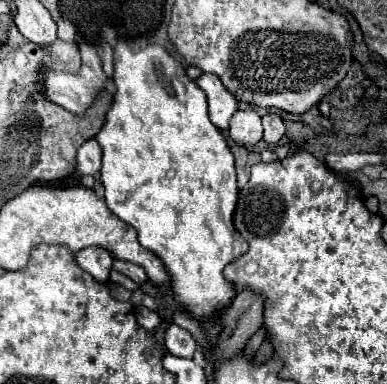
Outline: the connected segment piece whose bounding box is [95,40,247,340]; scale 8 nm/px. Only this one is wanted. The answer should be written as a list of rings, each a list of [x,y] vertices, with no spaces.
[[[121,40],[119,46],[115,46],[115,72],[113,72],[113,82],[115,82],[113,102],[111,102],[111,108],[107,110],[107,114],[105,114],[103,128],[95,136],[95,140],[99,142],[99,146],[103,150],[103,158],[101,158],[101,182],[103,182],[103,188],[105,188],[107,208],[119,220],[123,220],[125,224],[129,224],[129,226],[133,226],[137,230],[137,236],[139,236],[139,242],[141,242],[143,248],[155,252],[163,260],[163,264],[165,264],[165,268],[167,268],[167,272],[171,276],[171,284],[173,284],[173,292],[177,296],[177,302],[185,304],[189,308],[189,312],[203,324],[203,328],[207,330],[209,340],[215,340],[217,338],[217,332],[221,330],[221,326],[219,326],[217,318],[213,318],[213,314],[215,314],[217,308],[227,306],[229,300],[235,296],[233,284],[229,284],[223,278],[223,268],[229,262],[237,260],[239,256],[243,256],[247,252],[245,240],[241,240],[241,236],[237,236],[237,232],[233,228],[233,208],[235,208],[235,202],[237,202],[237,180],[235,180],[233,154],[231,154],[229,146],[225,144],[225,138],[223,138],[221,130],[207,116],[207,96],[205,96],[205,92],[197,86],[195,80],[191,80],[187,76],[185,66],[173,54],[169,54],[161,44],[147,44],[145,48],[133,50],[125,40]]]

